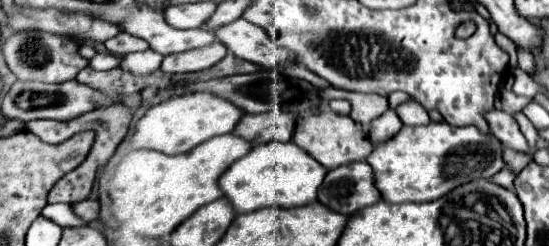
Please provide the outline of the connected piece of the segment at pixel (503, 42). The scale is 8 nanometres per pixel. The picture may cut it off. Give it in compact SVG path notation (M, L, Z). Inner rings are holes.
M497 33L495 36L495 41L504 51L506 51L510 57L509 67L511 69L518 67L517 62L517 51L514 42L501 33Z

